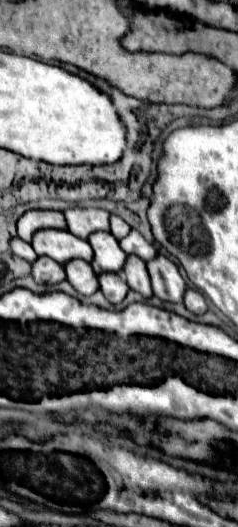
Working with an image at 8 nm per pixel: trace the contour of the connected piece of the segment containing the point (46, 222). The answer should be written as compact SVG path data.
M29 210L25 212L19 222L17 222L17 232L19 238L25 242L31 242L31 236L41 230L41 228L57 228L57 230L67 230L65 216L63 212L53 212L53 210Z

